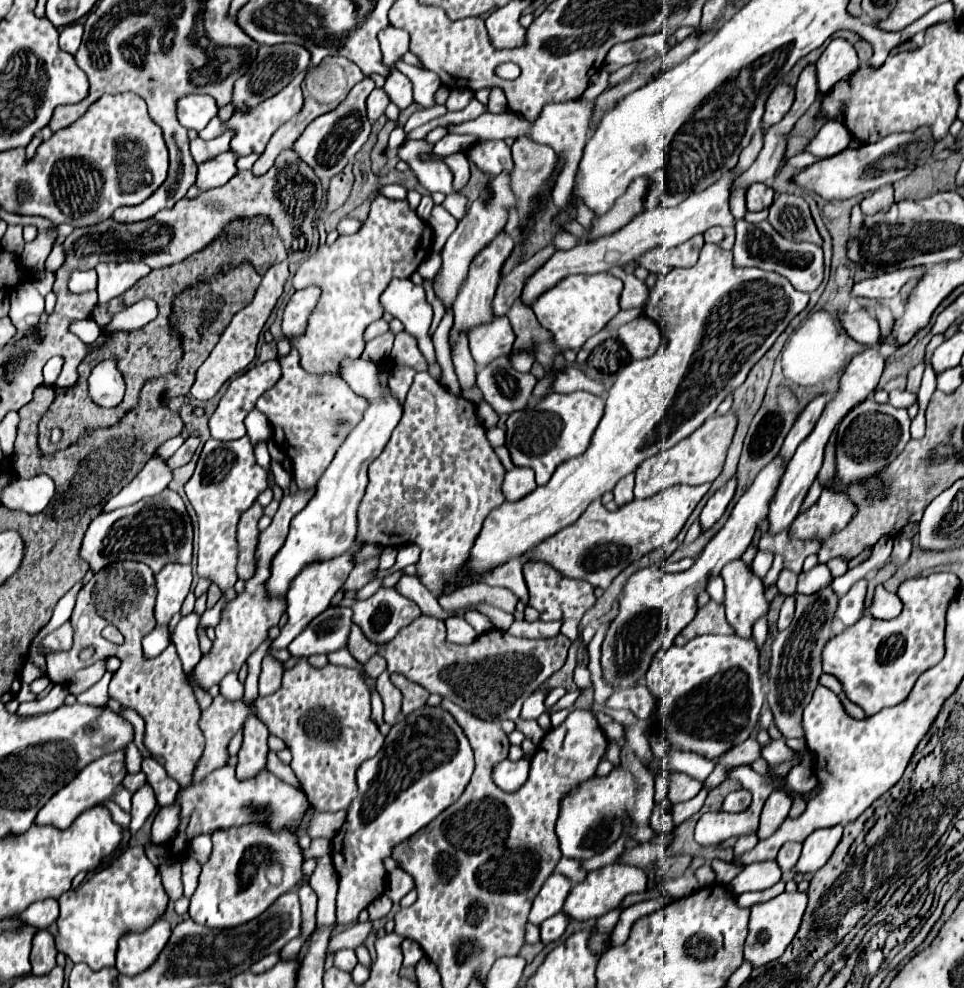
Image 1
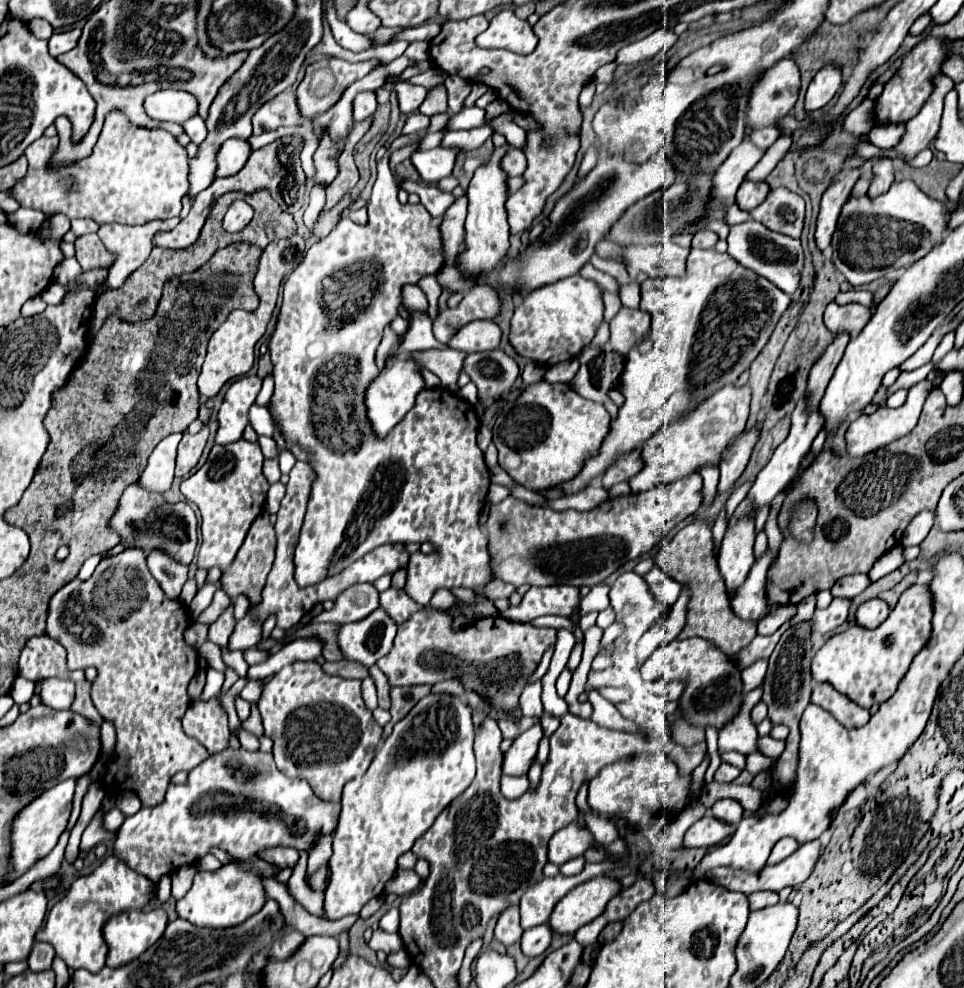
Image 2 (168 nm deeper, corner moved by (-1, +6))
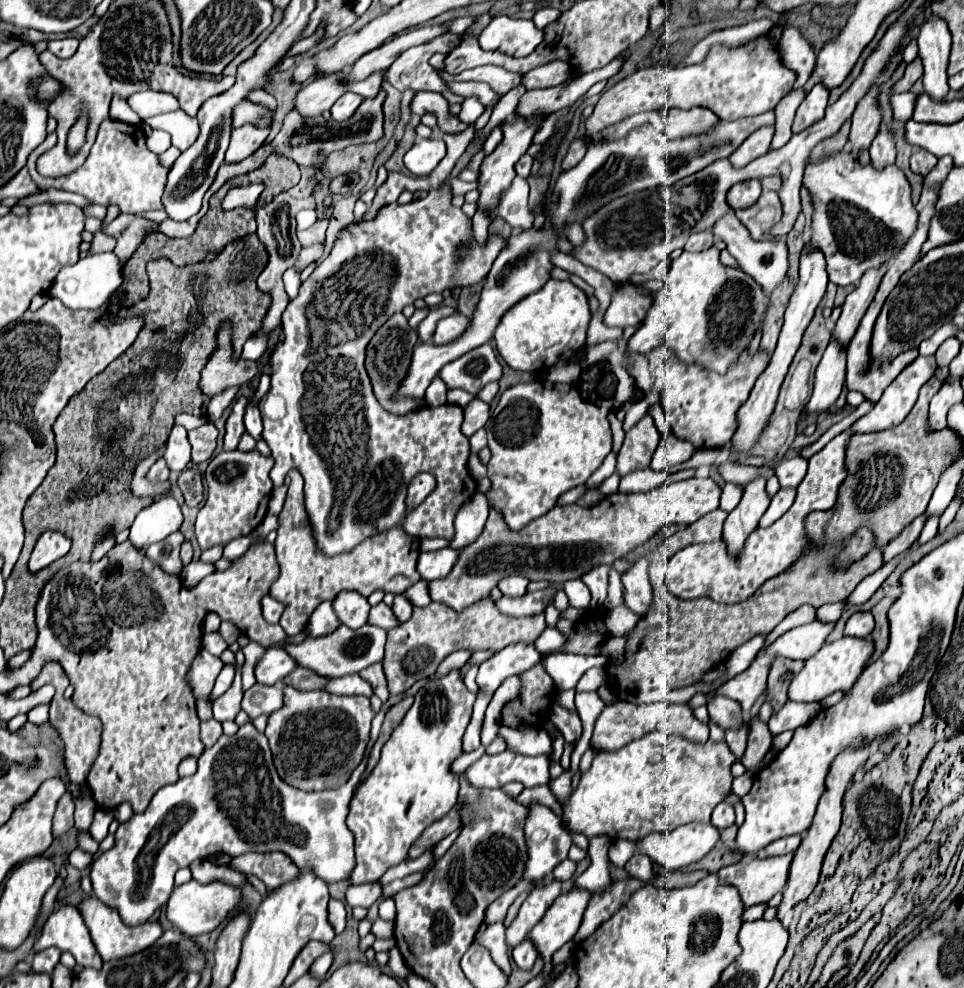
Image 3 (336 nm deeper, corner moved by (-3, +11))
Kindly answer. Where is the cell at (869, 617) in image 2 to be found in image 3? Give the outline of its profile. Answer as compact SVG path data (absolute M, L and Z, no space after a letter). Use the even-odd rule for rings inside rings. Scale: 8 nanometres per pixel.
M856 612L856 614L850 616L850 620L846 622L844 636L868 638L872 630L874 630L874 618L872 618L872 614L870 614L870 612Z

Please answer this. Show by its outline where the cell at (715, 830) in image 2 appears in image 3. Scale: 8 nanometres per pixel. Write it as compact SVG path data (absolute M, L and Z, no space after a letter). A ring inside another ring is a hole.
M684 824L680 828L676 828L670 834L648 834L640 840L614 840L610 850L608 850L608 858L614 866L624 868L624 864L636 856L636 854L646 854L652 862L656 862L658 866L662 866L668 872L676 872L680 868L686 868L698 860L702 860L718 842L720 832L712 826L712 824Z

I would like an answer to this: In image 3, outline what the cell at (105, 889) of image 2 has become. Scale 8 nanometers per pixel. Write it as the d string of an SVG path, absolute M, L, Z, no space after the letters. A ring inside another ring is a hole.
M62 906L48 916L42 926L42 934L34 942L34 952L42 952L50 946L70 952L80 968L102 968L102 960L84 928L84 920L74 906Z

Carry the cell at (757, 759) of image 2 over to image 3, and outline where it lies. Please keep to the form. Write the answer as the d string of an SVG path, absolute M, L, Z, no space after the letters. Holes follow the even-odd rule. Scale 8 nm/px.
M728 728L726 730L726 744L732 748L734 756L740 758L746 750L746 732L744 730L734 730L734 728Z

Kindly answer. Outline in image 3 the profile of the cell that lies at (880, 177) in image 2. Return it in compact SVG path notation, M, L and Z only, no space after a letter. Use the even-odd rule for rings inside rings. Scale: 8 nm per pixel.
M880 126L876 138L870 144L870 158L876 168L884 168L884 164L892 164L896 160L896 146L894 146L894 134L888 126Z

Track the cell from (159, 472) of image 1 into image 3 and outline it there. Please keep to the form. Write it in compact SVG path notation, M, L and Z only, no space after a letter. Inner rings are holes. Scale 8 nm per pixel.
M174 426L170 436L168 436L168 442L166 442L166 462L168 462L168 468L172 472L182 472L188 462L190 462L190 452L192 452L192 446L188 442L188 432L184 426Z

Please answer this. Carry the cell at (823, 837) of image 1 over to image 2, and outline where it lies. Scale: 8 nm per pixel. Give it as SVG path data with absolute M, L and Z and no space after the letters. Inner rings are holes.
M814 839L814 841L808 841L806 845L800 845L796 851L794 851L794 855L790 855L788 859L784 859L782 863L778 863L778 865L766 865L766 869L762 869L762 871L758 871L758 873L730 873L730 869L716 869L714 873L710 873L710 881L714 881L714 883L718 883L718 885L722 885L722 887L728 887L728 889L736 889L736 891L742 891L742 893L746 893L746 895L750 895L750 893L754 893L754 891L780 891L782 887L786 887L786 885L792 885L792 887L796 887L796 885L800 885L800 883L804 883L808 877L810 877L810 873L814 871L814 865L818 863L818 859L820 859L820 855L822 855L822 849L824 849L824 845L822 845L822 841L820 839Z

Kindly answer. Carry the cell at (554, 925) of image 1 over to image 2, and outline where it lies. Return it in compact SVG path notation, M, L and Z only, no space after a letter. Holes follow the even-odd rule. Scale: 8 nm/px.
M536 925L532 929L526 929L522 935L522 951L528 957L536 957L540 953L544 953L552 941L554 931L550 929L550 925Z

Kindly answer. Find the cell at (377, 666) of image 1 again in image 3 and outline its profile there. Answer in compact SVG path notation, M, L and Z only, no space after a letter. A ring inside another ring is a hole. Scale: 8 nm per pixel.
M296 666L294 672L290 672L282 680L282 684L288 684L288 686L292 686L296 690L304 690L304 692L308 692L308 690L320 690L326 682L328 680L322 680L320 676L312 676L312 672L308 672L306 668L300 668L300 666Z

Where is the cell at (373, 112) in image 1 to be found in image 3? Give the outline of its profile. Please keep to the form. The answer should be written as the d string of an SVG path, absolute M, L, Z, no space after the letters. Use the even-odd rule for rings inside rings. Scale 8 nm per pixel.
M344 94L342 98L338 98L334 102L334 106L330 108L330 114L332 114L332 120L334 122L344 122L352 116L352 112L356 112L356 108L360 106L362 102L362 96L356 96L356 94Z

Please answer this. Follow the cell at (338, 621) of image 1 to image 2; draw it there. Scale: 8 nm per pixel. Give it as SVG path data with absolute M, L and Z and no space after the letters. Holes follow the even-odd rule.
M304 637L304 639L294 639L292 643L284 645L278 653L274 653L268 661L260 665L252 665L248 669L248 677L252 679L264 679L272 673L278 673L284 665L290 665L294 661L310 661L318 659L322 655L322 639L320 637Z

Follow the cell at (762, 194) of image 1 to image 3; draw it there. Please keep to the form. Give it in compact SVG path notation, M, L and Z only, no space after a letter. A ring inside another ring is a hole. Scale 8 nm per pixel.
M746 180L746 182L738 182L728 190L728 206L738 210L738 208L748 208L752 206L762 194L762 186L760 180Z

